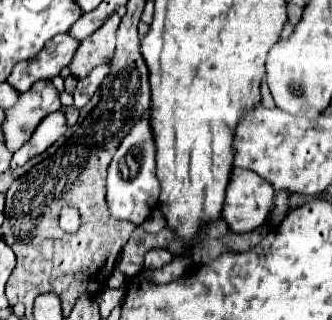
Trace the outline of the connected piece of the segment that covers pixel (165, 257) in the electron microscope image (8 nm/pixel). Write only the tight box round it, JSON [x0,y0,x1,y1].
[145,247,179,269]

